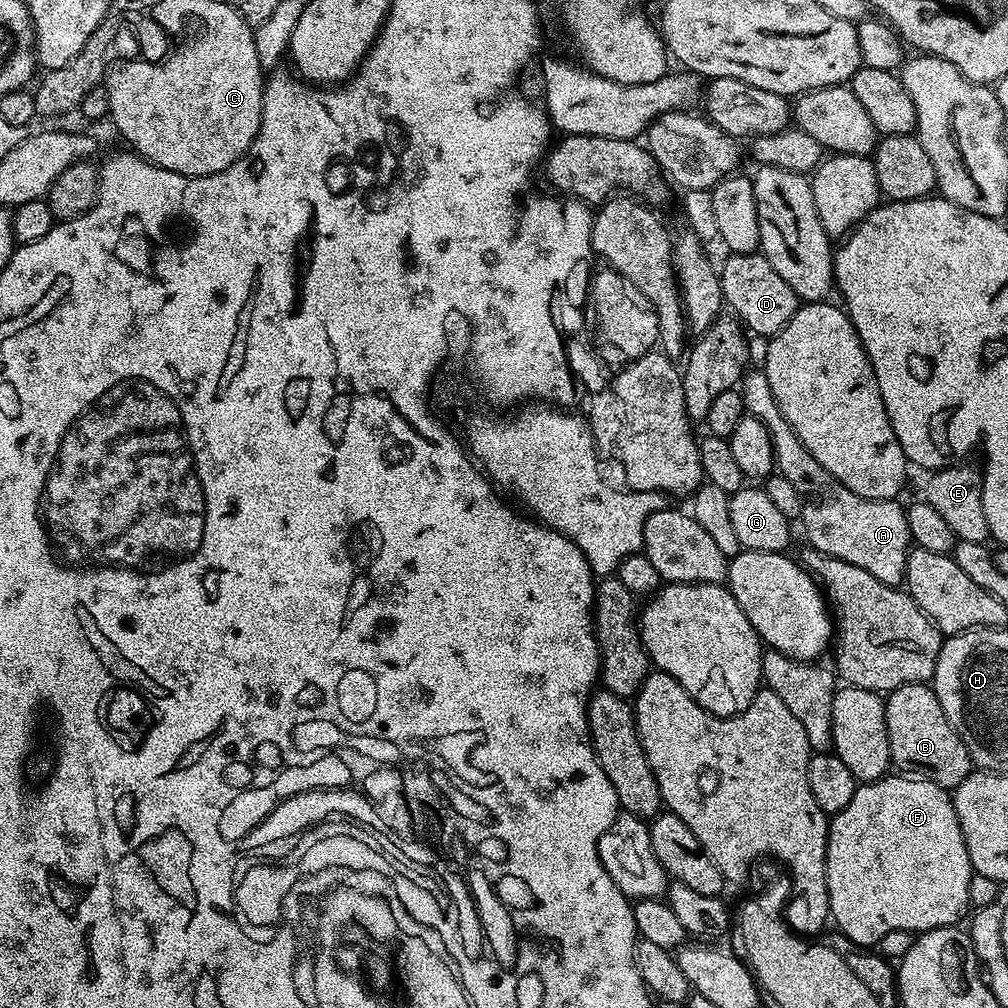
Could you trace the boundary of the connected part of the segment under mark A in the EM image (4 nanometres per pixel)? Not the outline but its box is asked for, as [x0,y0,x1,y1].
[742,371,913,585]

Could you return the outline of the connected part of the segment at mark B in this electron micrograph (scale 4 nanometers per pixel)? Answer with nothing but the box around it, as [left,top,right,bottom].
[884,684,974,790]

